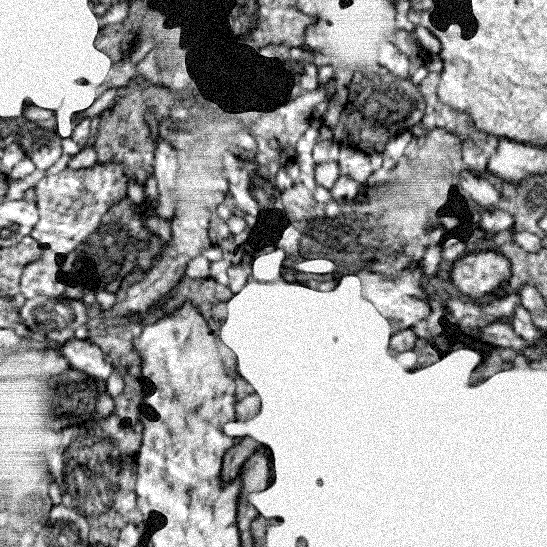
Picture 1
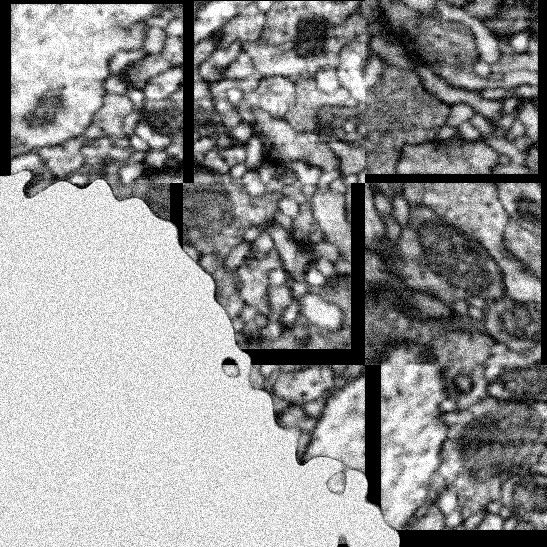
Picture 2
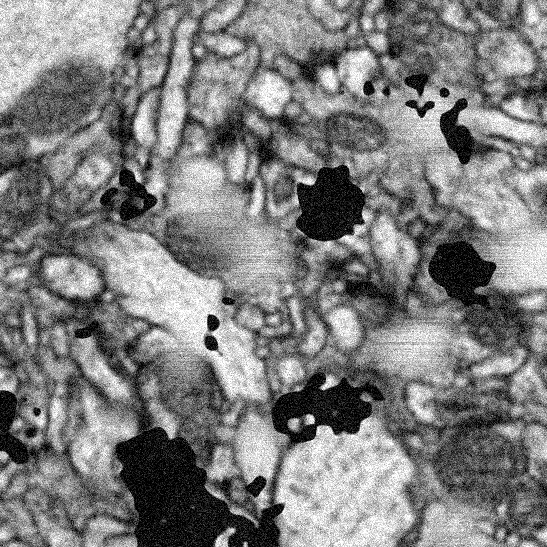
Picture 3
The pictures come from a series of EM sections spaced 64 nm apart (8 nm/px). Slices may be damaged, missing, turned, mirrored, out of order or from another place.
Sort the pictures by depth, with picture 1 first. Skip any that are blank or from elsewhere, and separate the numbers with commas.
1, 2, 3

